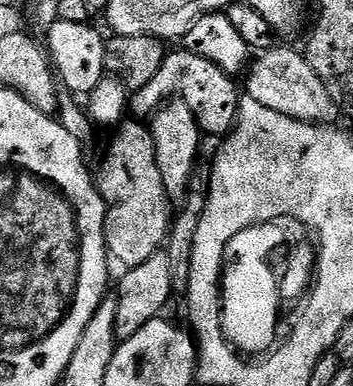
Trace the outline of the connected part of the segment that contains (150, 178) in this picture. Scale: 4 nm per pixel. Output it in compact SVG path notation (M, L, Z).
M129 119L116 130L117 138L110 143L109 154L101 165L101 177L99 173L99 188L105 200L105 247L110 258L125 269L139 267L139 263L147 263L151 255L162 252L171 228L171 202L165 194L163 175L159 175L157 148L152 132L141 125L144 124L140 120Z

